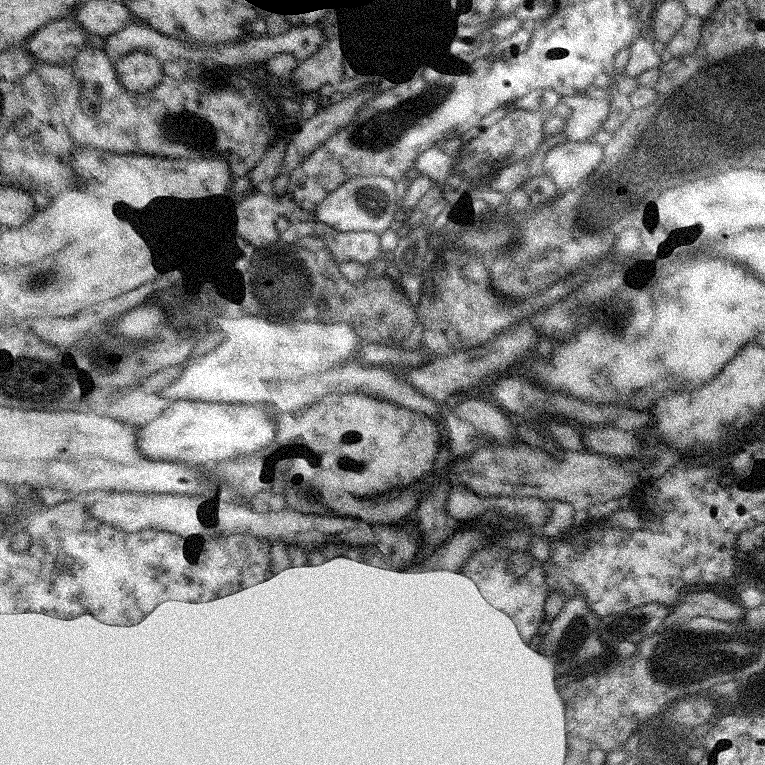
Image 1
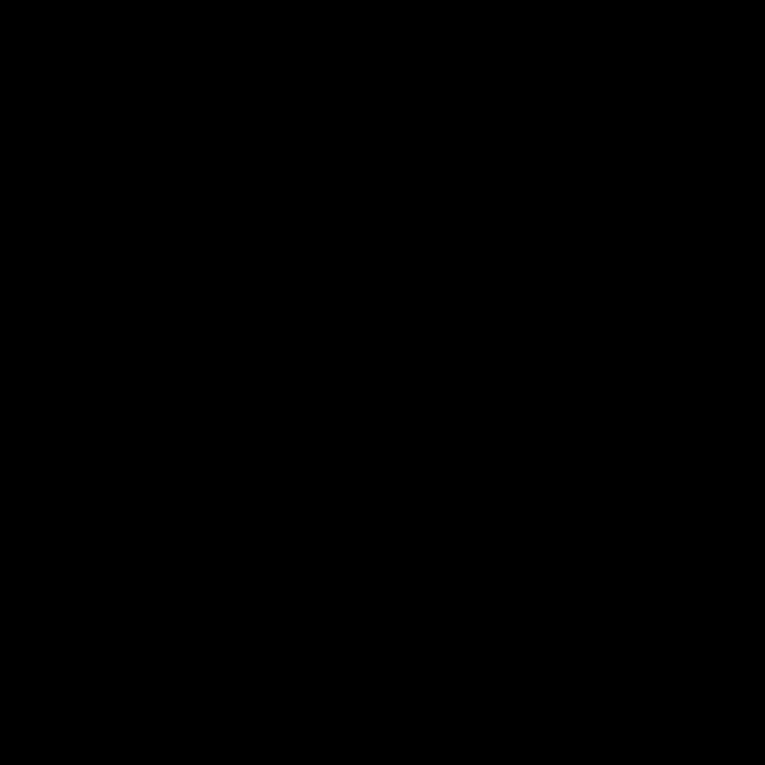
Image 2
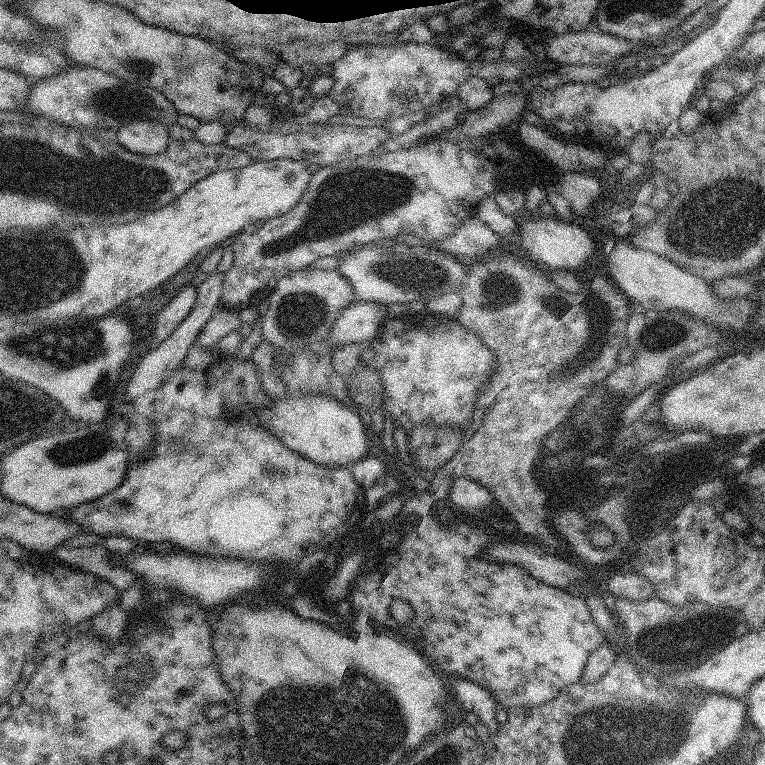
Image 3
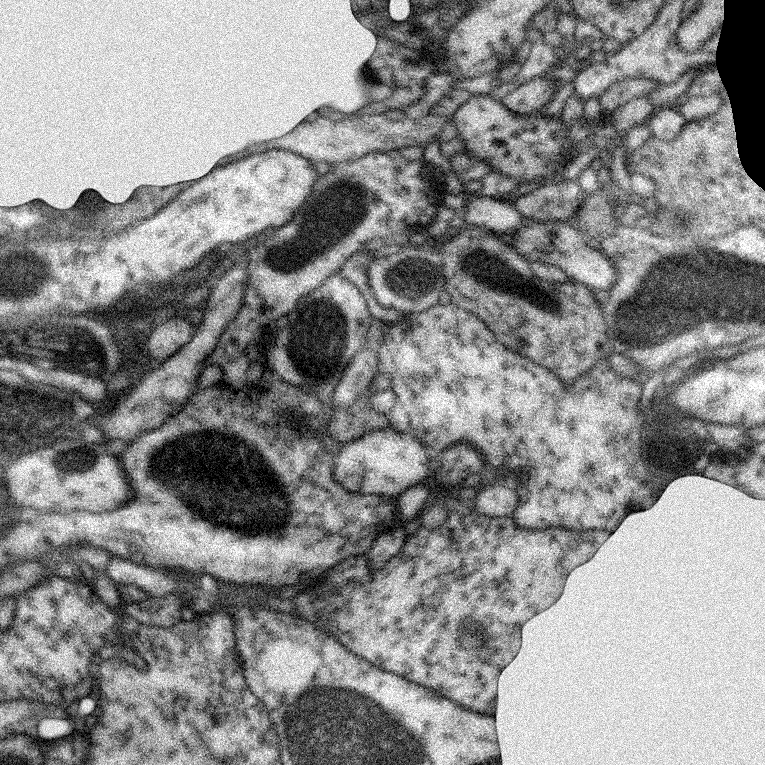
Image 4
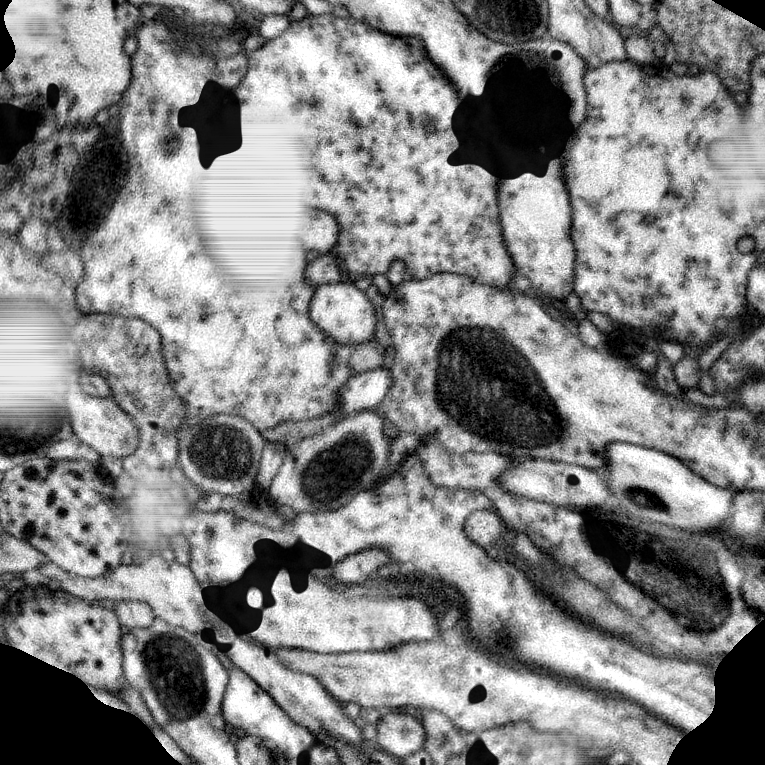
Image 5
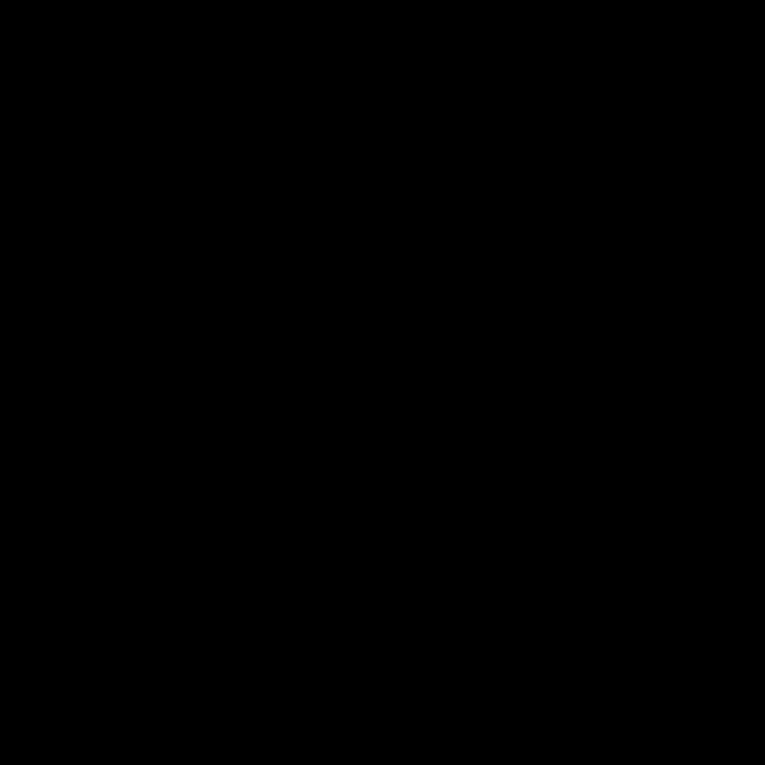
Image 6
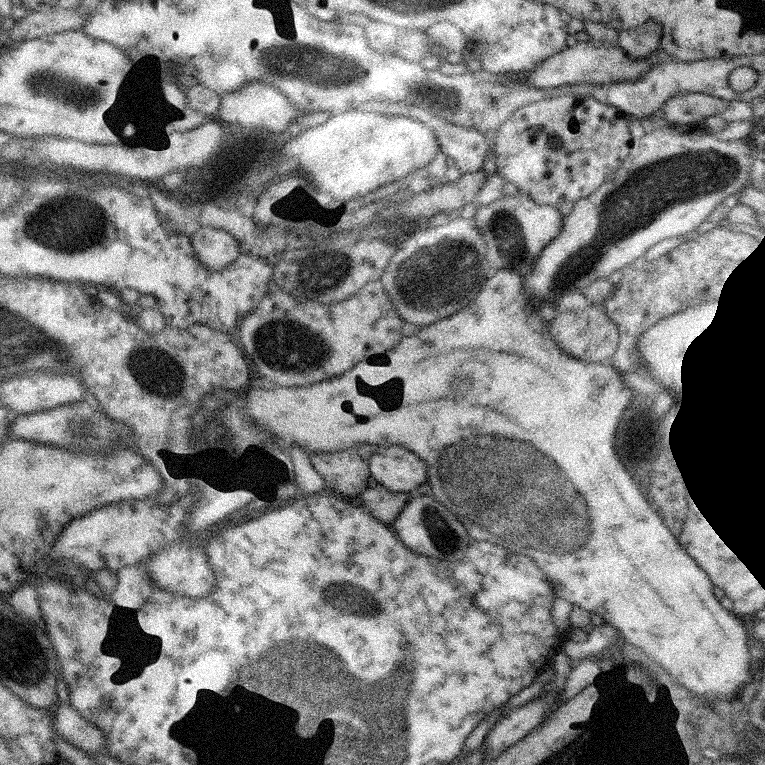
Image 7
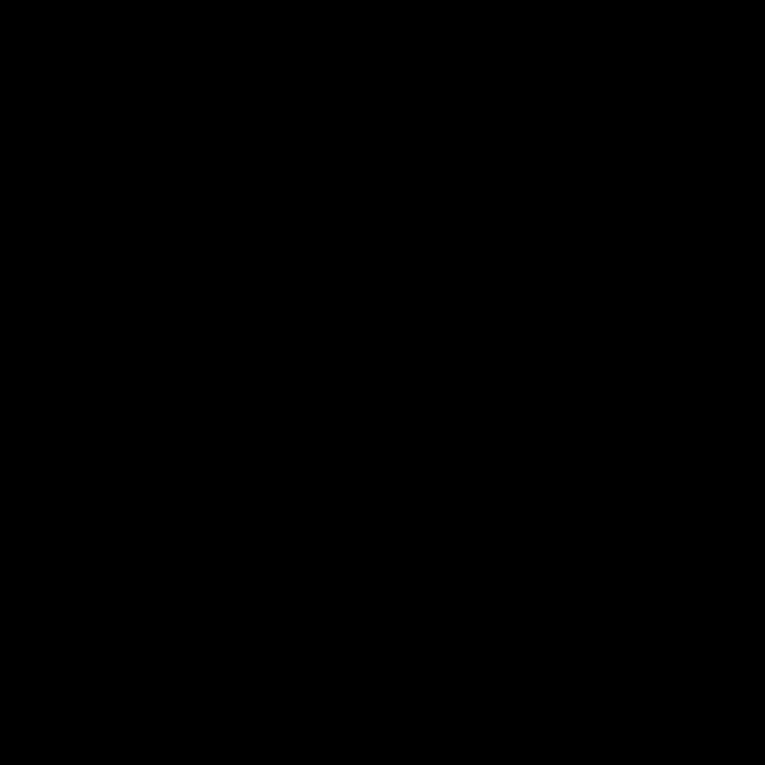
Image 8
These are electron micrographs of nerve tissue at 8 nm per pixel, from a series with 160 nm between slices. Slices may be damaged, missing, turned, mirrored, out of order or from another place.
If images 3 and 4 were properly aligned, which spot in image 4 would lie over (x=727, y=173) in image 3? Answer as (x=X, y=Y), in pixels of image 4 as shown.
(x=691, y=172)

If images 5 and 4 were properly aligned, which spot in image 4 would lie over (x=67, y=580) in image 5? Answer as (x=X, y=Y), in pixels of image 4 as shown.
(x=493, y=94)

